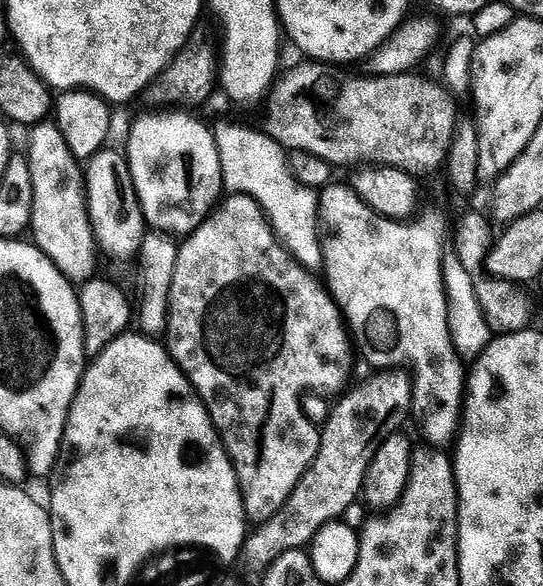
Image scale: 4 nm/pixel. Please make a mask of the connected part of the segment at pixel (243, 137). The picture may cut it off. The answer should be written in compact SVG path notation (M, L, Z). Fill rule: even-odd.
M226 120L213 125L212 131L220 154L225 191L254 199L262 207L274 235L282 241L290 255L309 270L321 269L324 264L324 236L320 231L318 214L320 196L315 189L299 185L290 170L288 156L282 145L263 131L257 132L242 124L229 124Z

